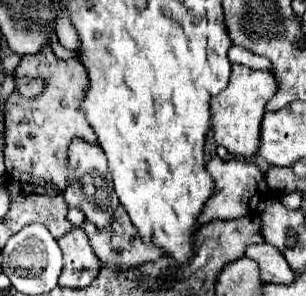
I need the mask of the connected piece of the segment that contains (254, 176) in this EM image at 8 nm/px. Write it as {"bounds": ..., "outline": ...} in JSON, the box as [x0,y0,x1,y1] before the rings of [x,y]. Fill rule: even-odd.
{"bounds":[197,158,263,226],"outline":[[[213,158],[207,162],[207,172],[213,176],[215,190],[213,190],[213,196],[205,202],[201,216],[197,218],[197,226],[203,226],[211,220],[241,218],[247,212],[257,210],[257,202],[261,198],[261,180],[263,180],[263,174],[257,166],[253,166],[249,162],[237,162],[237,160],[223,162],[221,158]]]}

